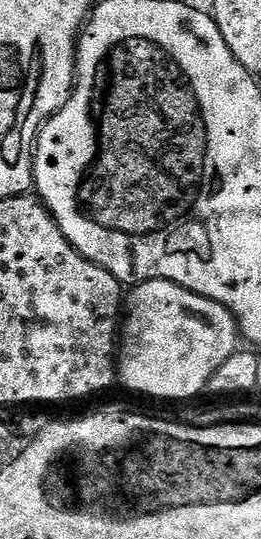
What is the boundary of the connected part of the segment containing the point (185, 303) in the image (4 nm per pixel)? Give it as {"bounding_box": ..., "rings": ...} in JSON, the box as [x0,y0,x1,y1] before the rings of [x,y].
{"bounding_box":[116,281,239,401],"rings":[[[144,281],[129,290],[124,301],[124,324],[120,329],[120,352],[116,373],[134,393],[186,401],[209,386],[212,375],[239,348],[238,323],[220,303],[209,301],[171,281]]]}

